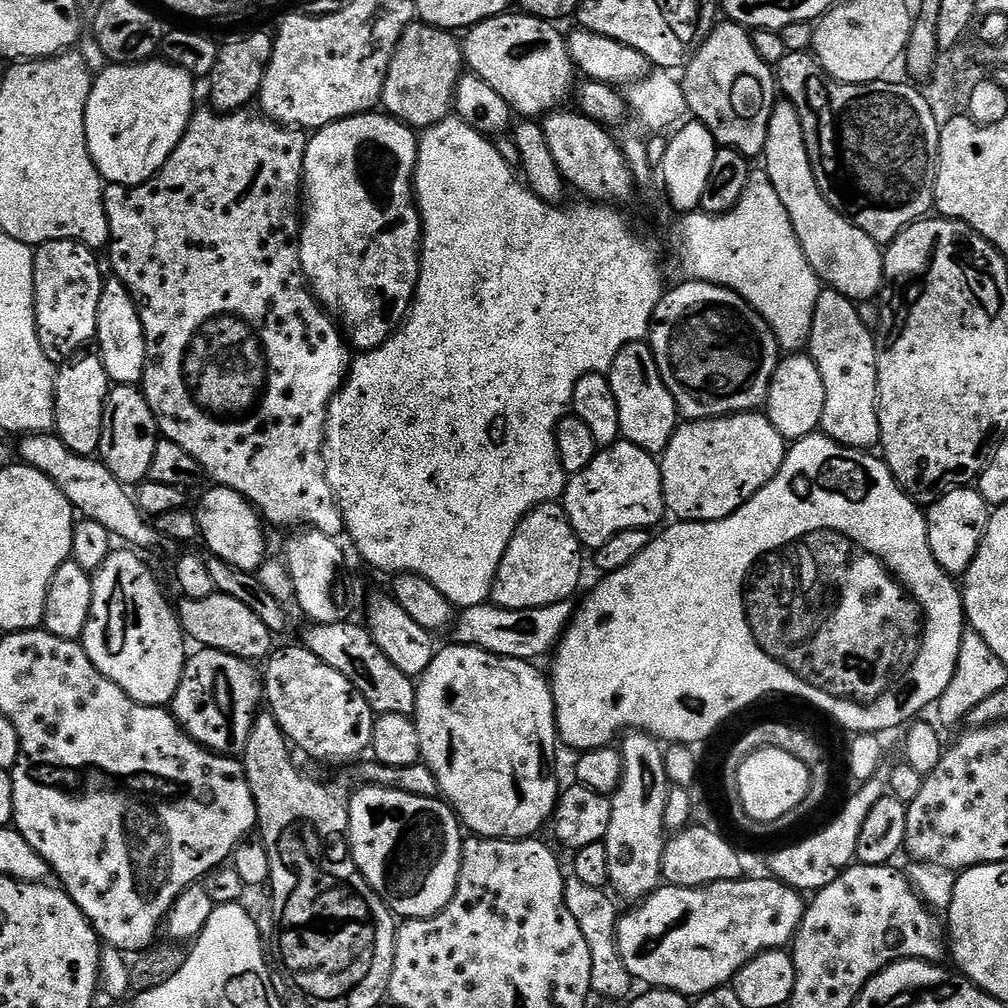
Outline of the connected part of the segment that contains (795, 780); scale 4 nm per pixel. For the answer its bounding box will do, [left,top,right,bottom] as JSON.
[737,748,812,824]

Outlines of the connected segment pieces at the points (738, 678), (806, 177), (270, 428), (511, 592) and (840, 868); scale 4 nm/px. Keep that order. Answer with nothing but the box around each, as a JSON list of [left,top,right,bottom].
[[550,434,966,752],[778,102,885,302],[104,110,350,538],[491,503,585,610],[768,766,889,894]]

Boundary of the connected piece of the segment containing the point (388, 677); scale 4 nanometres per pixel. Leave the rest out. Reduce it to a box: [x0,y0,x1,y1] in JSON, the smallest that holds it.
[303,622,416,716]

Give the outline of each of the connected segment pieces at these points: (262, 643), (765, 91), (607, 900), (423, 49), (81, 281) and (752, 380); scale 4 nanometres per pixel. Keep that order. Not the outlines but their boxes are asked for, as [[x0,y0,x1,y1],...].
[[178,591,274,662],[680,20,778,158],[564,876,634,1000],[382,22,465,130],[34,240,105,366],[650,278,782,421]]

